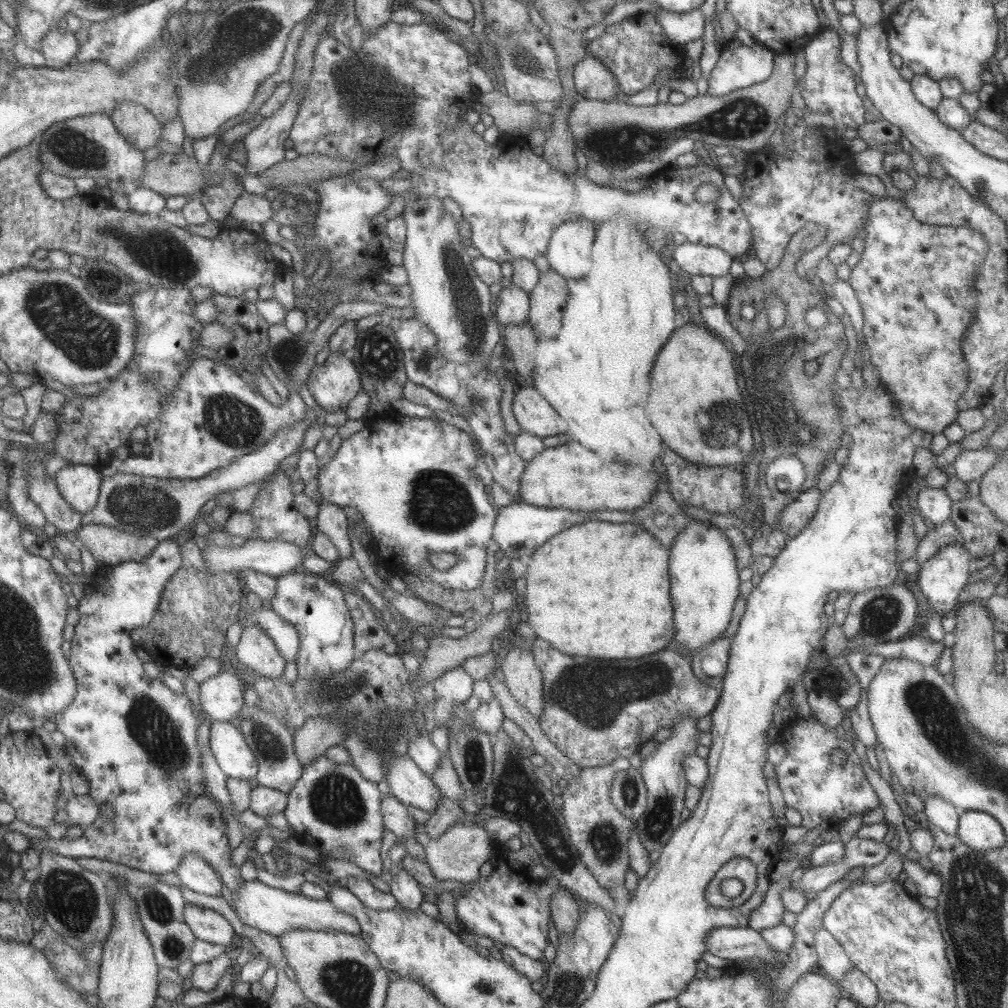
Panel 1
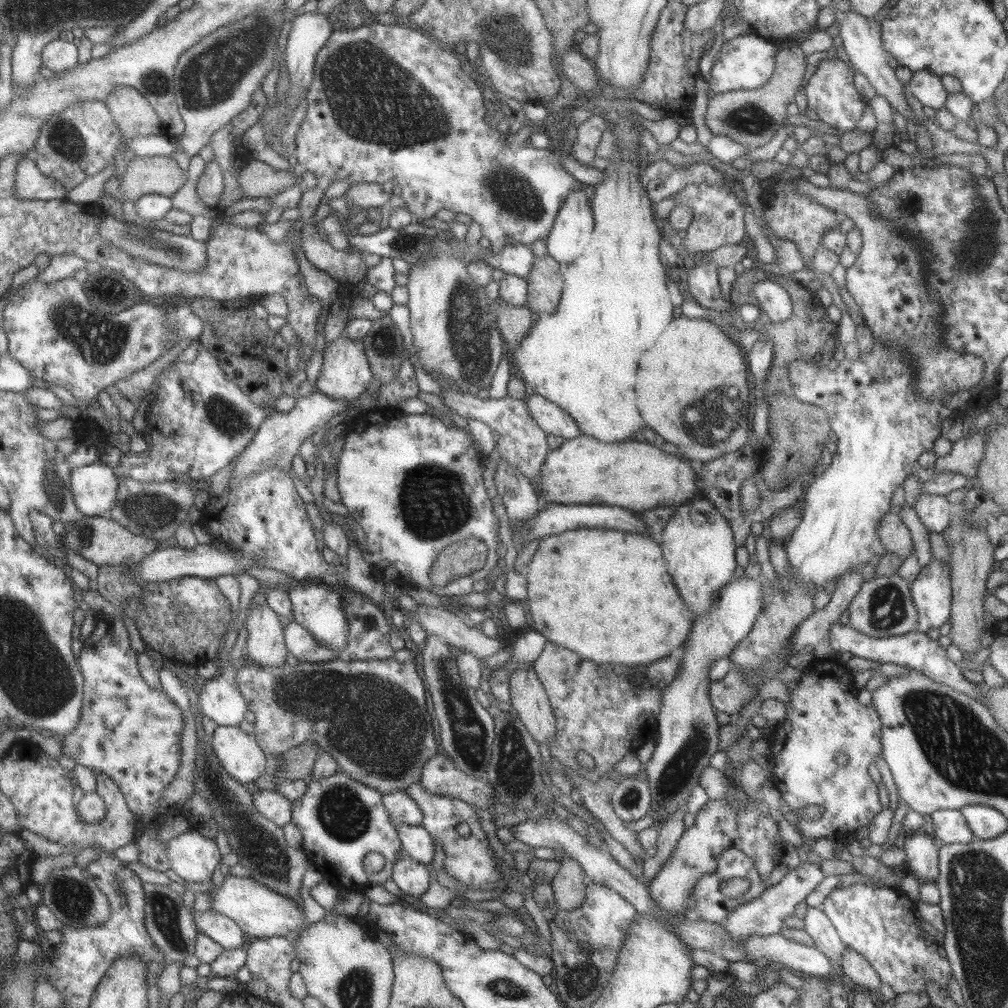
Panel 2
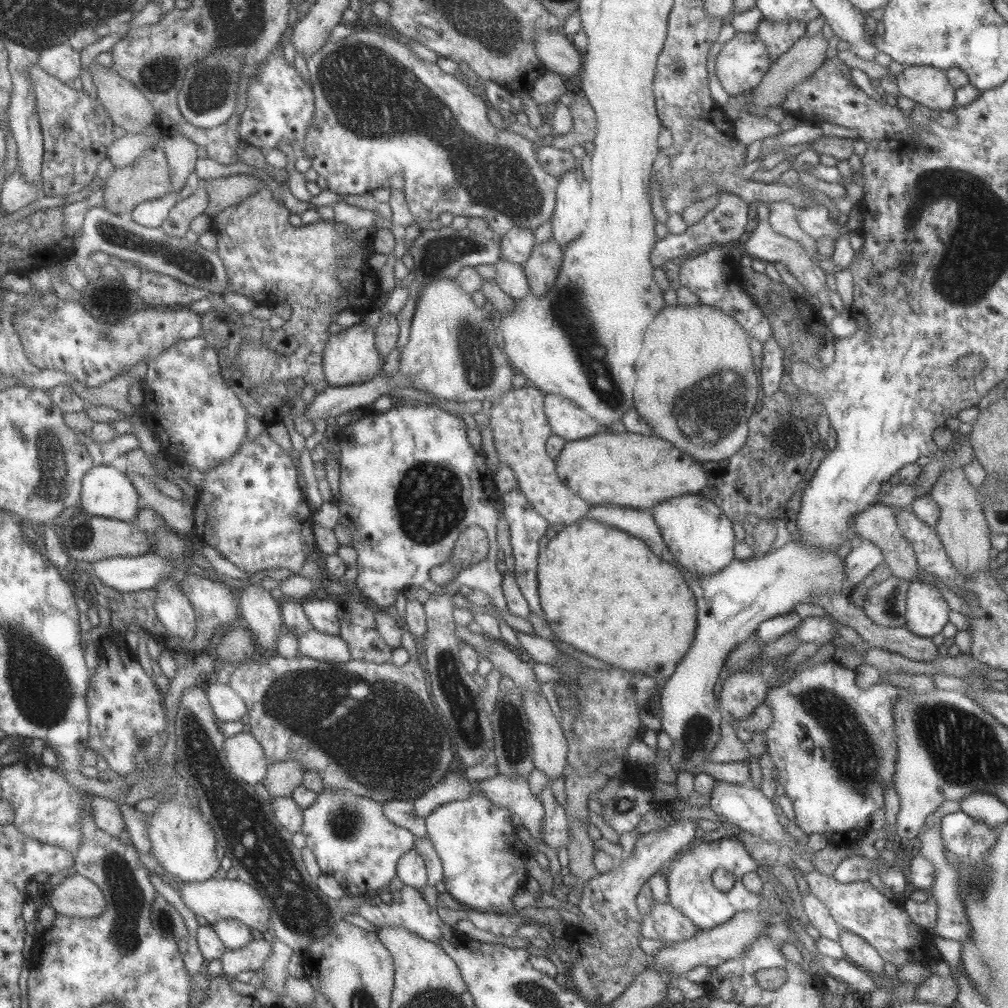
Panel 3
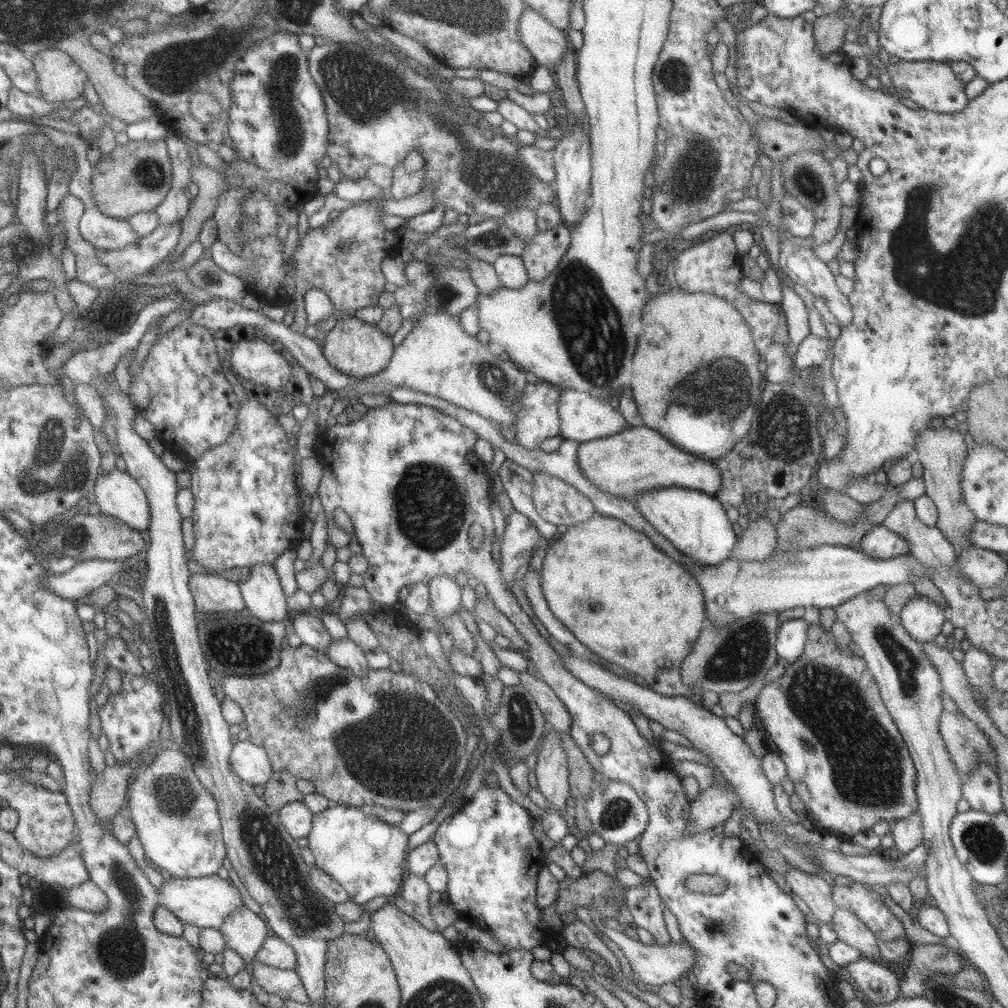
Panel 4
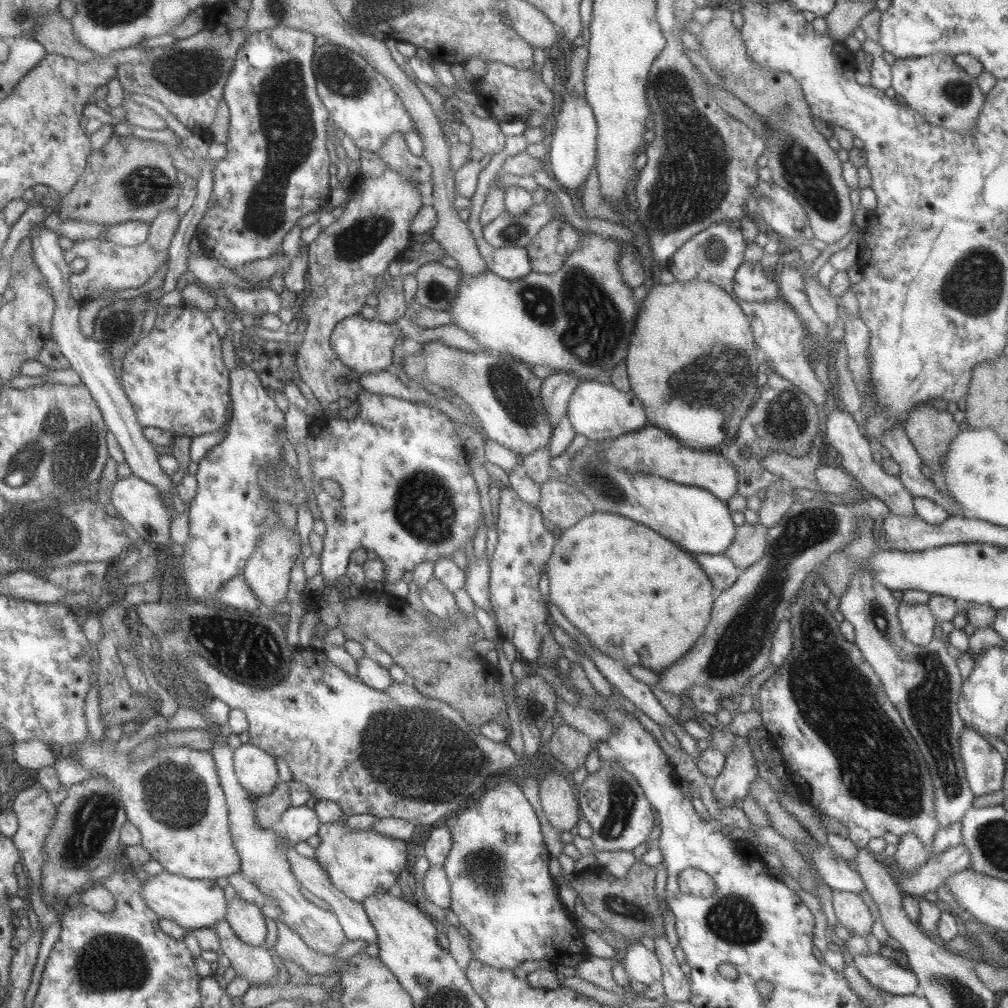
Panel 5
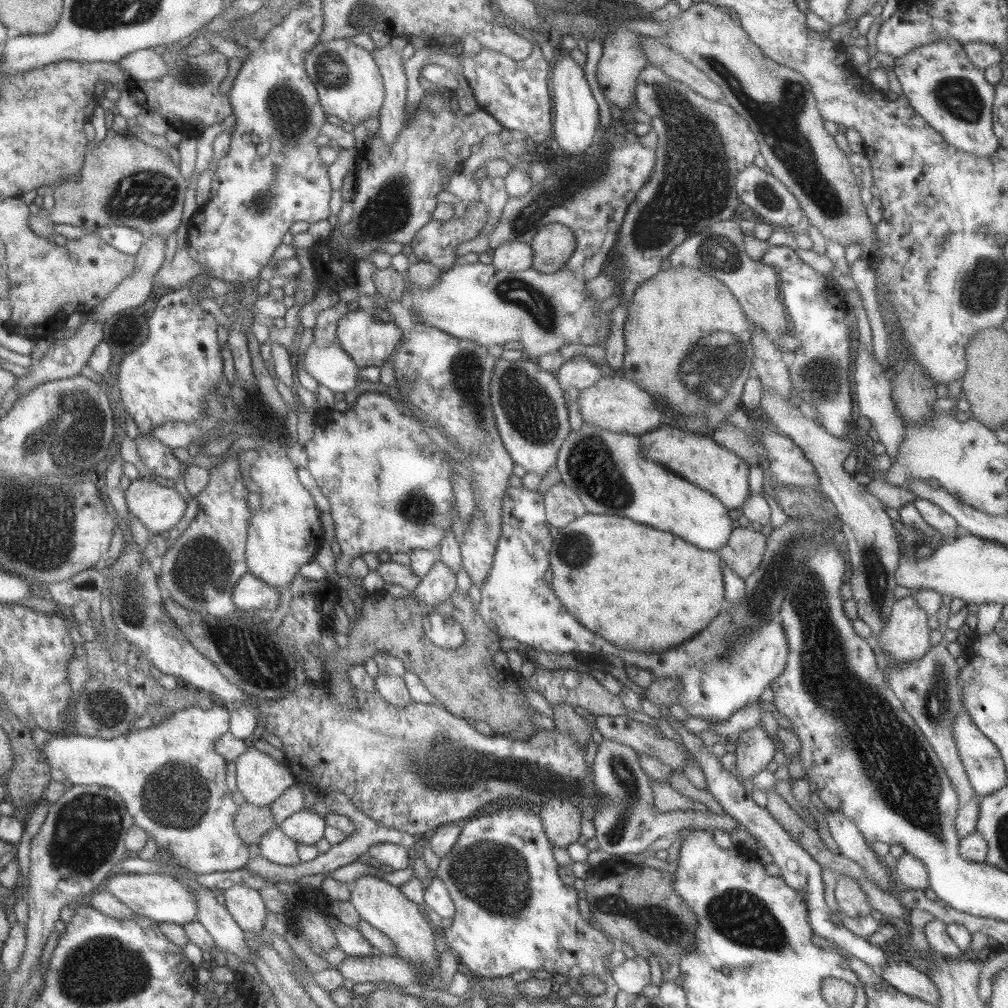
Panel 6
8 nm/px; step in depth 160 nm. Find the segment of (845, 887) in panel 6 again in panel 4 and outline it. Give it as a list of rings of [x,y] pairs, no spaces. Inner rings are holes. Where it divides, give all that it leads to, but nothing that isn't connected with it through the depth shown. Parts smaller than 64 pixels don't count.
[[[838,906],[832,914],[832,929],[836,933],[836,938],[856,948],[863,958],[879,960],[879,949],[875,943],[876,938],[873,933],[857,920],[857,917],[850,911]]]

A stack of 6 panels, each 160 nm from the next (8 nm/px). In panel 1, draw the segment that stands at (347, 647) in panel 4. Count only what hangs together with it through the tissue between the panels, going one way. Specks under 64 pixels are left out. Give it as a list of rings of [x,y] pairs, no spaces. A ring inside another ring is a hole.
[[[244,603],[240,620],[243,625],[257,625],[261,631],[265,632],[271,638],[275,649],[281,654],[283,660],[287,663],[294,662],[297,650],[299,650],[297,630],[291,624],[285,622],[283,618],[275,614],[272,609],[259,608],[258,610],[251,610]]]

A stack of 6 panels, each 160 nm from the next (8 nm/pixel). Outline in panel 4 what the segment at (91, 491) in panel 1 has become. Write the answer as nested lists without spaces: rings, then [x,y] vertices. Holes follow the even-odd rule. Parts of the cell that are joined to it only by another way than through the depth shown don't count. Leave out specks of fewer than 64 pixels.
[[[100,470],[89,497],[97,504],[99,513],[118,518],[129,528],[142,533],[147,530],[149,507],[144,490],[126,471]]]

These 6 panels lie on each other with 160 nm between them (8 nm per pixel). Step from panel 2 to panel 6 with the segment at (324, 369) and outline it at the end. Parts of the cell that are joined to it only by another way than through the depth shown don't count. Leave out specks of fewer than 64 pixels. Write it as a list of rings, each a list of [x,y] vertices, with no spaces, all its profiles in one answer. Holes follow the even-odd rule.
[[[360,308],[347,311],[347,314],[337,321],[336,341],[341,350],[349,356],[353,364],[359,369],[366,366],[380,367],[383,362],[390,359],[399,340],[402,338],[402,330],[393,321],[376,321],[368,310]]]

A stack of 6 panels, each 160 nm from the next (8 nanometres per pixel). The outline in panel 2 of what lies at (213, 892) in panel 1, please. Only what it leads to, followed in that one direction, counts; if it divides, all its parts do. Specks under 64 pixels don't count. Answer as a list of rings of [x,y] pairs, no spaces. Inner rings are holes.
[[[187,830],[166,842],[166,855],[170,869],[184,880],[184,883],[203,883],[211,879],[213,870],[218,868],[218,862],[222,859],[217,850],[215,841],[203,837],[197,830]]]

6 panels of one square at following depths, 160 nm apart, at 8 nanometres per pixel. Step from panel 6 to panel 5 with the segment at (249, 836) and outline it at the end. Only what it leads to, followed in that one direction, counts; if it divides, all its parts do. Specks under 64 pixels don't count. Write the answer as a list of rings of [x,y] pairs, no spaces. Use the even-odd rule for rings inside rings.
[[[279,780],[271,792],[256,797],[256,823],[262,829],[278,827],[281,813],[290,805],[289,795],[288,783]]]

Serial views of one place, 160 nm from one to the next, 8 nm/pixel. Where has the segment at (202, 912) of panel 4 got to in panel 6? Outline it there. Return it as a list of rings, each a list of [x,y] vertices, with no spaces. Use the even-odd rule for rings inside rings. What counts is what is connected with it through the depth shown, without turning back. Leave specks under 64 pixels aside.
[[[159,872],[114,874],[105,881],[105,892],[113,895],[133,913],[149,917],[155,922],[172,922],[178,925],[197,921],[196,896],[183,884],[168,874]]]

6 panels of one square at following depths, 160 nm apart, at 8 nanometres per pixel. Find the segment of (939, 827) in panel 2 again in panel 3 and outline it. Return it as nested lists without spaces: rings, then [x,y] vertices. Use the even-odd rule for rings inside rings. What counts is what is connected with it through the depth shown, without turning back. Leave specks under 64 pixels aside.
[[[959,810],[940,818],[940,835],[946,849],[952,855],[965,857],[971,862],[970,866],[984,863],[984,854],[997,838],[984,822],[977,822]]]

